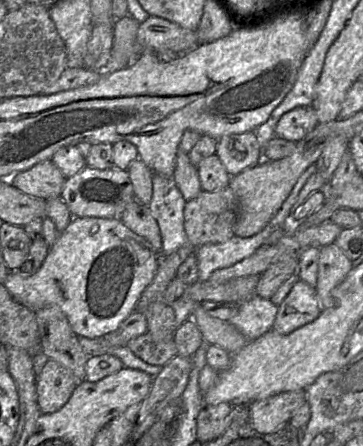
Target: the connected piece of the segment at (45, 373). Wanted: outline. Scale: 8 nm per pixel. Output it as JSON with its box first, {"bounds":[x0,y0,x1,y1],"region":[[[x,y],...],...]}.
{"bounds":[36,359,77,414],"region":[[[48,359],[36,377],[37,401],[41,413],[49,414],[61,409],[77,385],[64,366]]]}

